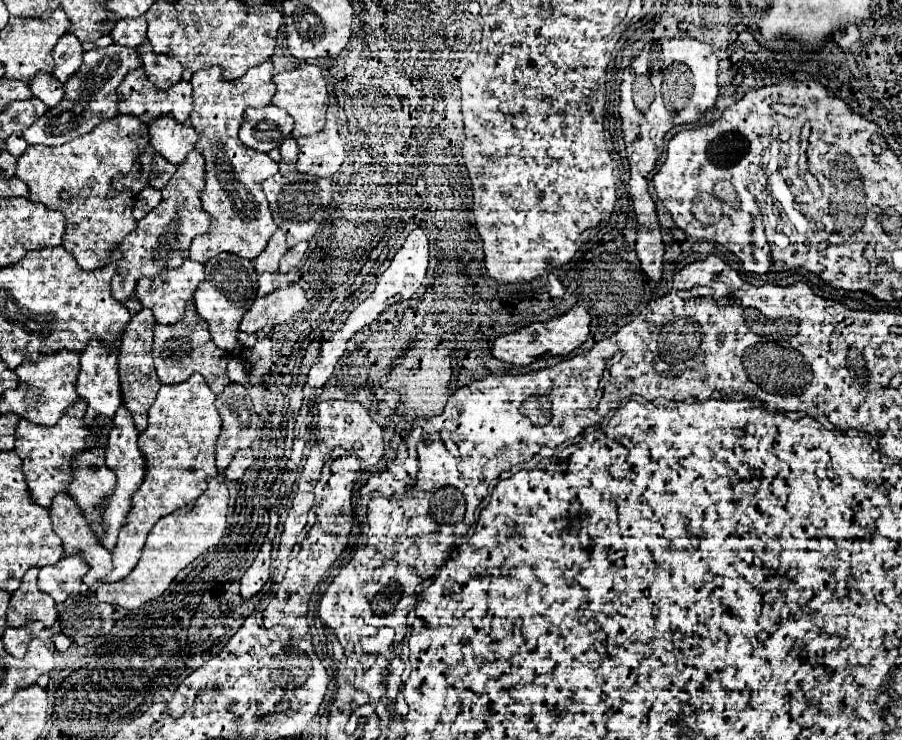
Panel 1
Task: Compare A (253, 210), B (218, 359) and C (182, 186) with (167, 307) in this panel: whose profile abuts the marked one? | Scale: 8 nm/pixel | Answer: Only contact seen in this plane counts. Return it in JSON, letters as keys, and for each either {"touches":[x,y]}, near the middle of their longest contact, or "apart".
{"A":{"touches":[196,260]},"B":{"touches":[177,320]},"C":{"touches":[152,276]}}

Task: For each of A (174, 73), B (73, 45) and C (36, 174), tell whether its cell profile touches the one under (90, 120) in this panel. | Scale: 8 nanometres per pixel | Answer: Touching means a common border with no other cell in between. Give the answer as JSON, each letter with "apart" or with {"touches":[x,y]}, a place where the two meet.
{"A":{"touches":[138,57]},"B":{"touches":[76,69]},"C":{"touches":[72,139]}}

